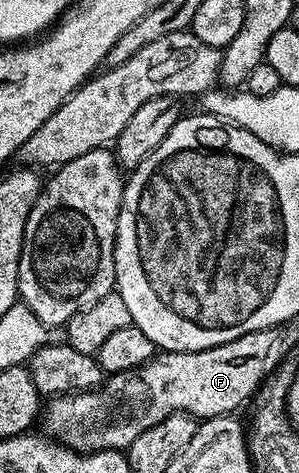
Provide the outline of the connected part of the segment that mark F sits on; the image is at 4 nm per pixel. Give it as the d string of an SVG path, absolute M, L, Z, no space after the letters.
M274 329L258 330L208 350L194 350L193 352L173 350L156 353L155 357L150 358L143 366L110 375L105 384L94 390L81 390L73 394L52 397L48 401L51 403L48 406L46 403L41 410L41 426L42 422L44 426L42 429L50 432L56 441L62 442L70 450L76 450L78 454L96 454L102 450L123 452L133 444L133 440L137 440L137 436L141 436L141 432L153 428L153 424L161 424L161 420L165 420L170 414L176 412L190 414L196 420L231 414L247 397L248 401L263 385L263 379L272 361L271 353L275 350L275 334Z

